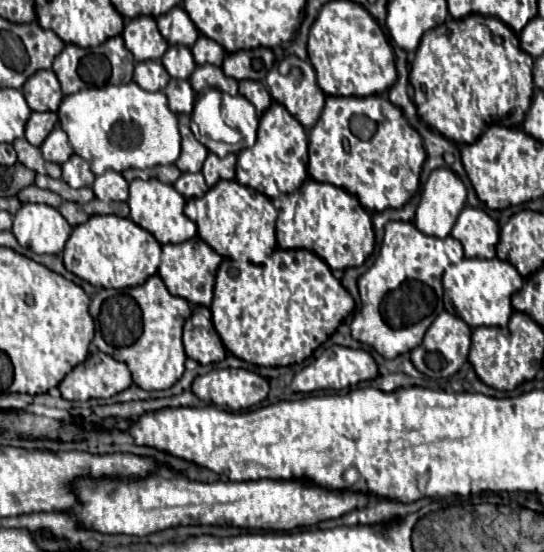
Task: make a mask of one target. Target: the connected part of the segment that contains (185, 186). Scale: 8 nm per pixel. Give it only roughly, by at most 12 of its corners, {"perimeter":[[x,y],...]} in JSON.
{"perimeter":[[183,173],[173,187],[185,199],[209,189],[201,173]]}

